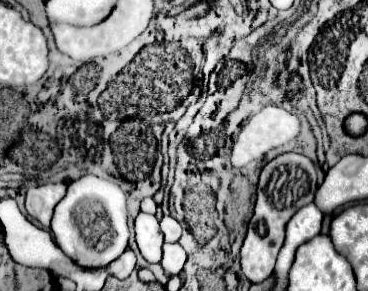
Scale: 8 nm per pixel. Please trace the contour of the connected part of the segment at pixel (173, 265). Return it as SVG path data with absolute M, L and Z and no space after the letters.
M165 243L163 245L163 259L161 267L167 275L179 275L183 271L183 265L187 261L187 253L179 243Z

